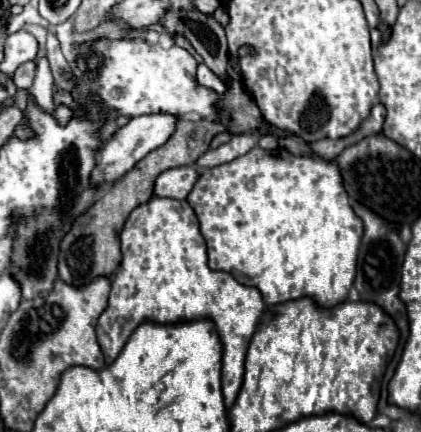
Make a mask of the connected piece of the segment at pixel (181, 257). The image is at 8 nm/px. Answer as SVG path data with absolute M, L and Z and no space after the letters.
M152 197L148 203L140 205L138 209L134 209L130 213L120 239L122 239L122 263L110 279L112 291L110 291L108 309L100 315L98 327L96 327L98 343L106 357L106 365L110 365L118 357L118 353L126 345L128 337L144 321L158 323L158 325L170 325L170 323L182 323L182 321L210 319L216 325L216 331L222 341L222 395L224 395L226 409L230 411L230 407L234 405L234 399L238 397L238 391L242 387L244 359L246 359L250 339L266 311L260 291L256 287L240 285L230 273L212 271L208 267L206 243L200 235L198 219L186 201Z

